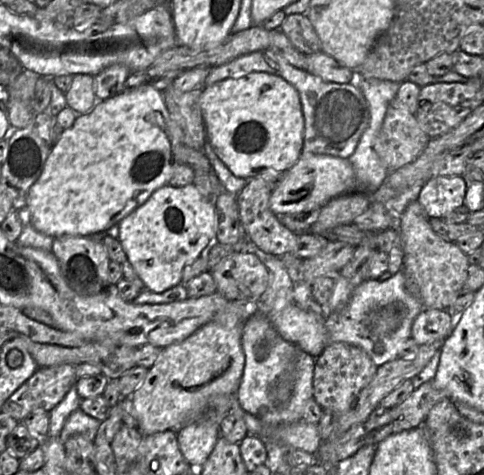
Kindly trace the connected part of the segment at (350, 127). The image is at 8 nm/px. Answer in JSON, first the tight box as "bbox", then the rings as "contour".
{"bbox":[204,49,370,158],"contour":[[[265,49],[211,68],[204,84],[207,87],[228,78],[240,78],[251,72],[266,72],[282,77],[298,91],[304,117],[302,153],[340,158],[349,158],[354,153],[370,120],[367,100],[354,80],[344,84],[325,81],[306,70],[294,67],[271,49]]]}

